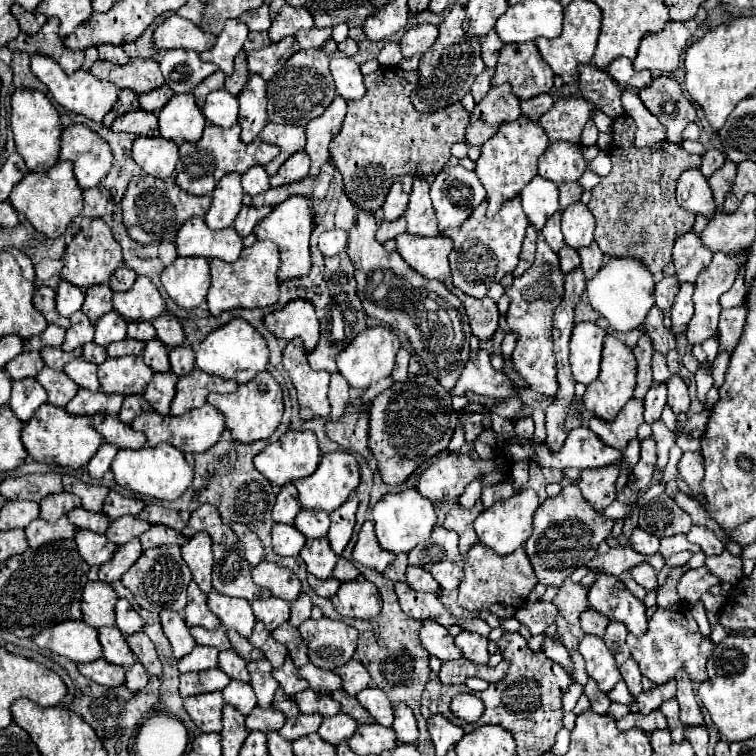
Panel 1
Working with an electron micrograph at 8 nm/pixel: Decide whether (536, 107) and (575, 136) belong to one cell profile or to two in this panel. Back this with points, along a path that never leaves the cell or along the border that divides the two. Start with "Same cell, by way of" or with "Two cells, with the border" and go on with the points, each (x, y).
Two cells, with the border (538, 122), (539, 118), (541, 118), (541, 116), (543, 116), (545, 112), (548, 112), (551, 109), (551, 106), (553, 106), (554, 101)

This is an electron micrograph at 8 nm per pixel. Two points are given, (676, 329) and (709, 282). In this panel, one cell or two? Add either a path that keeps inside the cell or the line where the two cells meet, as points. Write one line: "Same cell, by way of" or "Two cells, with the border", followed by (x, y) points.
Two cells, with the border (686, 336), (689, 322), (692, 321), (694, 316), (694, 302), (692, 299), (695, 289), (694, 283)

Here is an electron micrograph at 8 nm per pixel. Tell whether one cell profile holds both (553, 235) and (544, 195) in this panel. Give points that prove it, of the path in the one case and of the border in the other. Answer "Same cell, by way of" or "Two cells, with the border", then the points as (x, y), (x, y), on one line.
Two cells, with the border (540, 231), (545, 227), (545, 224), (548, 223), (549, 218), (552, 218), (556, 213), (558, 213)

